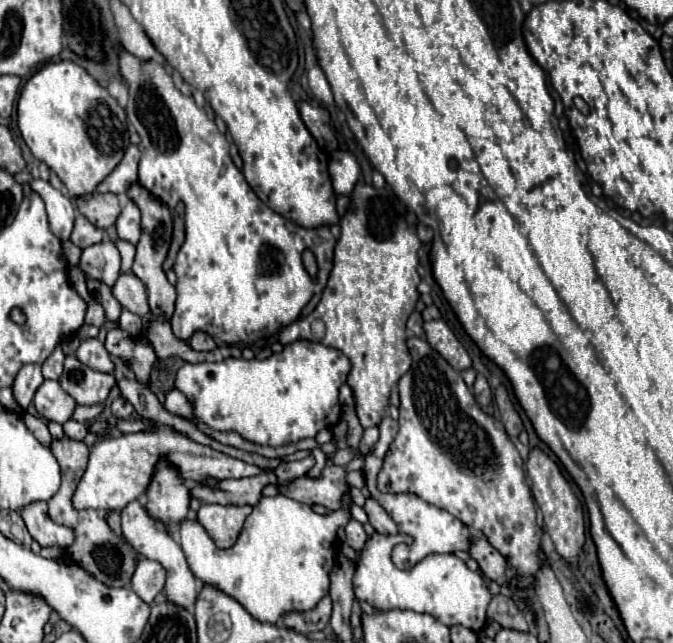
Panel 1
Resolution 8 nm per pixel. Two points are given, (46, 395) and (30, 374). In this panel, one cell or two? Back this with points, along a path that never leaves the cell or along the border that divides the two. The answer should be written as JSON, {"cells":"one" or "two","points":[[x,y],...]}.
{"cells":"two","points":[[31,403],[33,401],[34,395],[36,394],[36,391],[38,390],[38,387],[41,387],[41,384],[44,382],[45,378]]}

